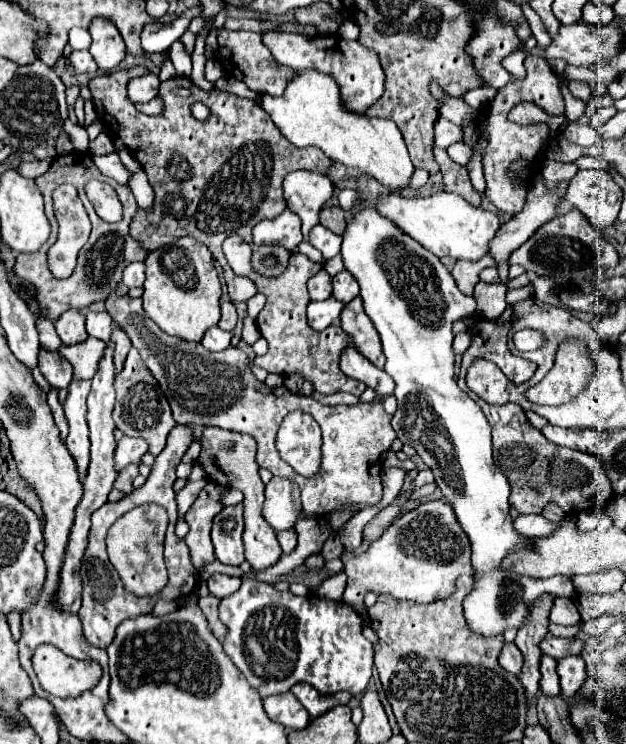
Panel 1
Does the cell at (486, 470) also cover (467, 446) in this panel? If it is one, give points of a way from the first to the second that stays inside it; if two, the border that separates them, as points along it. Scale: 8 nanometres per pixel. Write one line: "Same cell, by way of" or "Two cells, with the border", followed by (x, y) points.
Same cell, by way of (472, 463)

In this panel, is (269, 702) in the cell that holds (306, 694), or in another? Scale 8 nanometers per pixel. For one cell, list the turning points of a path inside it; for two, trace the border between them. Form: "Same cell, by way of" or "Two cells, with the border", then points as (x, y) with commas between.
Two cells, with the border (291, 691), (293, 693), (293, 696), (296, 696), (296, 699), (300, 701), (300, 703), (304, 706), (305, 712), (308, 712), (311, 718)

